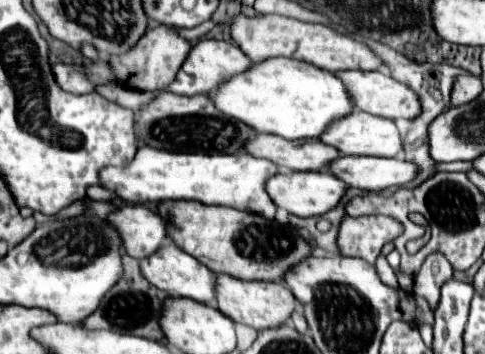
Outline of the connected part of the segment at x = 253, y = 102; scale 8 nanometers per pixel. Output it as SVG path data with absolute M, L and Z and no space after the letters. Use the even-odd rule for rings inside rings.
M283 56L253 62L249 72L235 74L229 82L217 86L209 98L213 98L217 110L249 124L255 132L277 134L289 140L319 138L333 120L353 112L353 102L333 72Z

